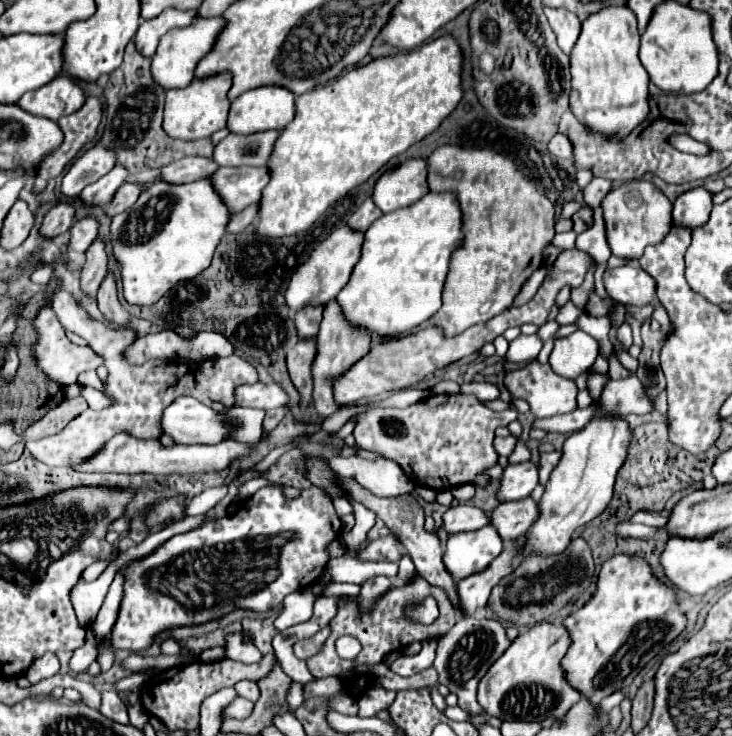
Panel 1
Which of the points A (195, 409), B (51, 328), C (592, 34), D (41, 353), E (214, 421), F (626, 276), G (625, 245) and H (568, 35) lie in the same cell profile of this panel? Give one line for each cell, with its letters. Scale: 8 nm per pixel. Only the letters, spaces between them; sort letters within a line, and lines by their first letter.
A E
B D
C
F
G
H

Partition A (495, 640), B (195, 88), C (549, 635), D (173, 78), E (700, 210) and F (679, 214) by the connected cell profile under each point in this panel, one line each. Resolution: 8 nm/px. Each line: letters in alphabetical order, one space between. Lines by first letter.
A
B
C
D
E F

